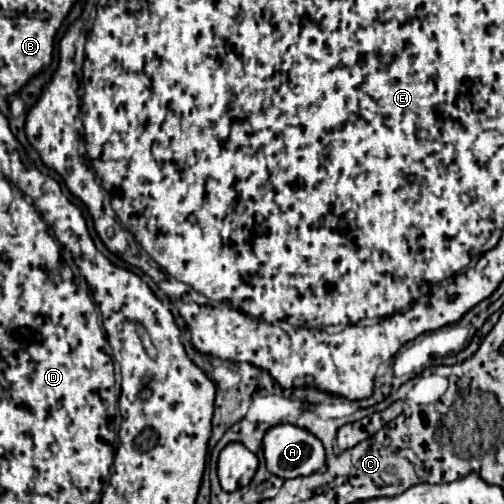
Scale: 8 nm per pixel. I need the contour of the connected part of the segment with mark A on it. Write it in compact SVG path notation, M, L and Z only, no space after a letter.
M290 423L274 425L264 435L264 457L266 467L270 473L282 477L282 479L294 479L294 477L306 477L322 469L324 465L324 445L318 437L314 437L310 431L300 429Z

